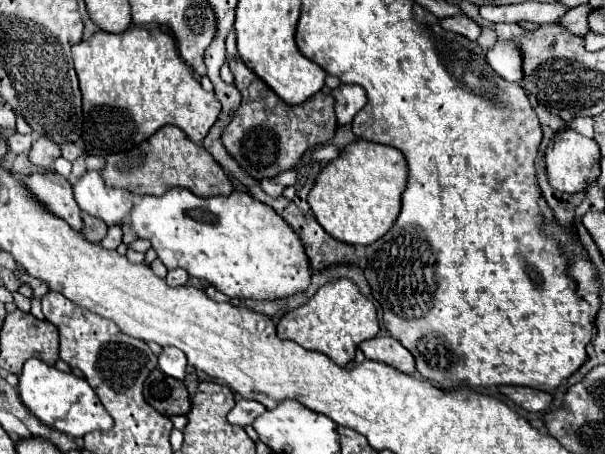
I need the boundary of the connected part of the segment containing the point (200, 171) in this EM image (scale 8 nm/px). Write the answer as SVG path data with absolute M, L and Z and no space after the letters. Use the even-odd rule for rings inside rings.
M166 125L156 131L148 141L128 153L128 157L126 153L108 155L102 177L106 185L126 187L138 195L162 195L168 187L186 187L198 197L230 195L234 191L232 179L214 161L214 157L210 157L202 145L192 143L186 133L174 125Z

